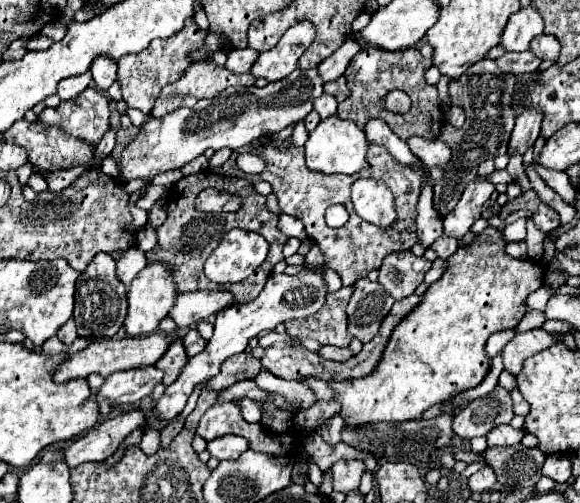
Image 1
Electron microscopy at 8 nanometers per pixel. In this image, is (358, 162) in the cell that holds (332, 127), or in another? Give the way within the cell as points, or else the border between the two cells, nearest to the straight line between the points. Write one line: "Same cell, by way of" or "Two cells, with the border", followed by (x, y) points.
Same cell, by way of (347, 146)

